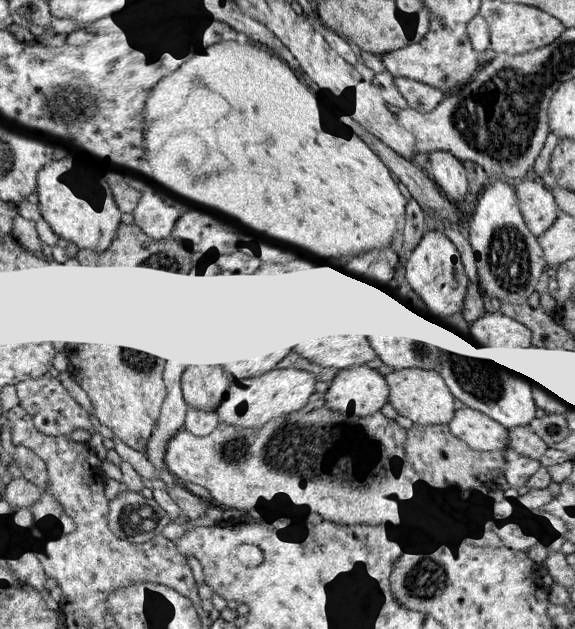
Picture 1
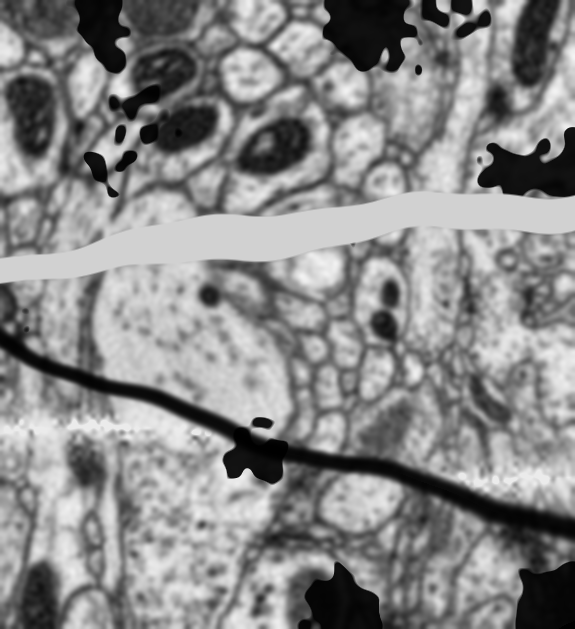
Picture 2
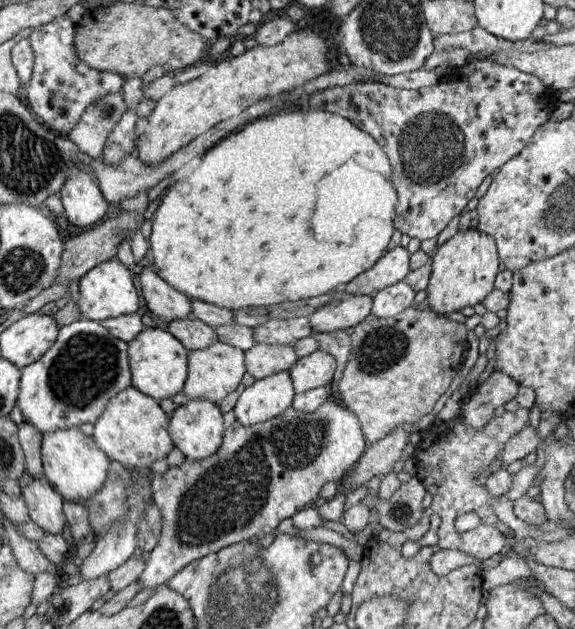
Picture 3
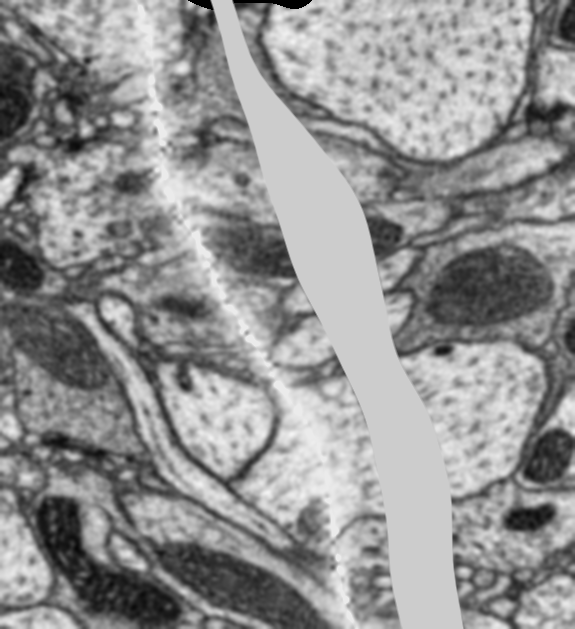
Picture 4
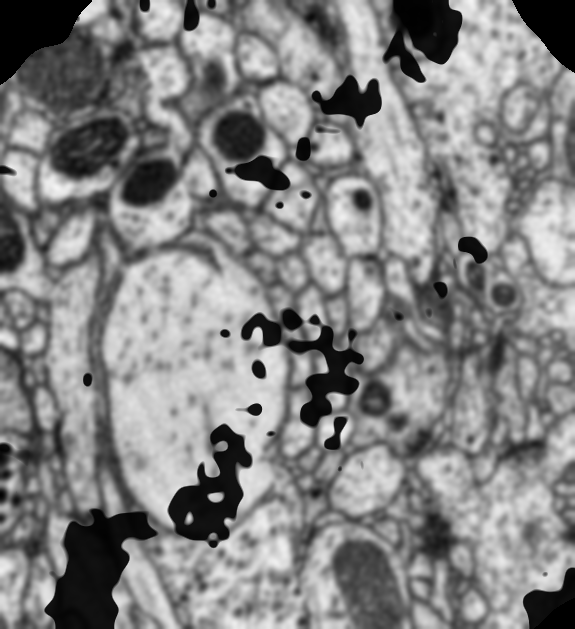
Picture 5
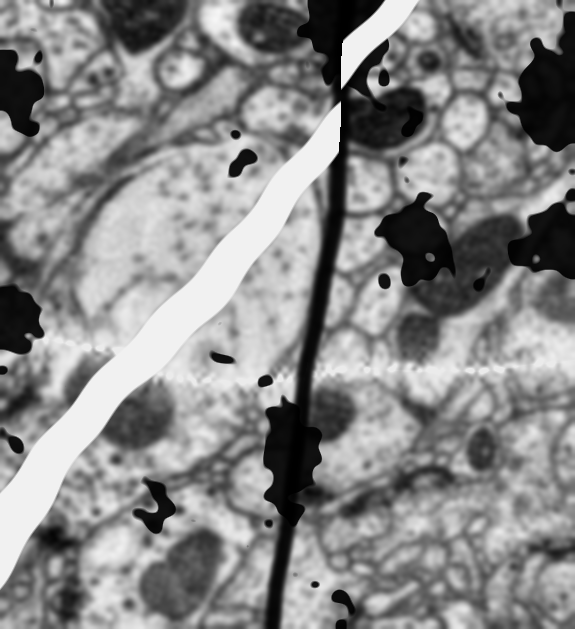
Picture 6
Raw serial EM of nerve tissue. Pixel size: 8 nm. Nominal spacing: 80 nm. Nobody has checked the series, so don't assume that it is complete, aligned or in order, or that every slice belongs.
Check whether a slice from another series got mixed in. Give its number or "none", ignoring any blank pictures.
4

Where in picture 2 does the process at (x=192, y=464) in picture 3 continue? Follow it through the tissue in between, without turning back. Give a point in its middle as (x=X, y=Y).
(x=431, y=260)

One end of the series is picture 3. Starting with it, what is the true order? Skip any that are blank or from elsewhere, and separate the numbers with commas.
3, 6, 1, 5, 2

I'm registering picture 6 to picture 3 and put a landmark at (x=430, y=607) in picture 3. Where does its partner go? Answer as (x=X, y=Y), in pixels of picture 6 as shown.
(x=572, y=497)

